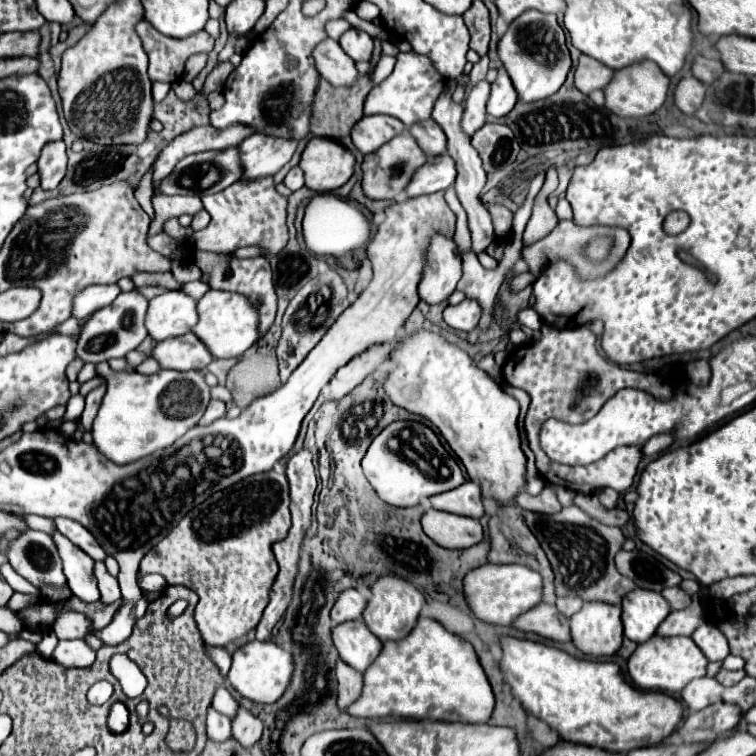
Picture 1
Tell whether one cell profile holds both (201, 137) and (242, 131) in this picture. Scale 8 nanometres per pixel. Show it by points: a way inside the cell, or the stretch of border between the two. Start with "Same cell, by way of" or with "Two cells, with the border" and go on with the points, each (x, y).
Same cell, by way of (221, 141)

